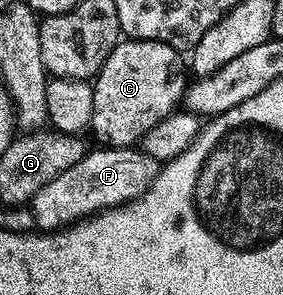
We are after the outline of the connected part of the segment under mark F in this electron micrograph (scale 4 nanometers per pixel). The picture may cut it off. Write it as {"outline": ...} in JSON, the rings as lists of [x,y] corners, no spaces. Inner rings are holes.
{"outline":[[[103,146],[89,151],[70,170],[62,170],[58,178],[46,182],[30,202],[36,219],[36,228],[41,233],[52,234],[67,229],[77,222],[86,221],[105,209],[118,209],[129,201],[136,201],[159,175],[161,161],[150,158],[139,147],[106,148]]]}

